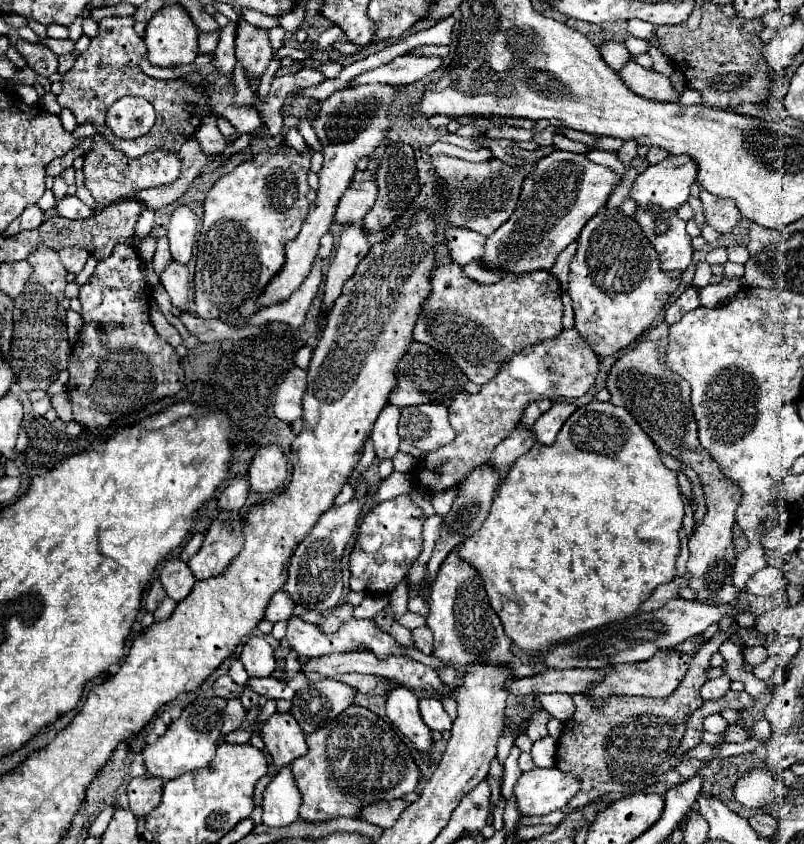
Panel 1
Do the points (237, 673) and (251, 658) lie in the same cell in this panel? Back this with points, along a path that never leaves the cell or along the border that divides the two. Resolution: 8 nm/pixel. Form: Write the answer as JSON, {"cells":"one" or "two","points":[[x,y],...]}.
{"cells":"two","points":[[240,659],[249,677]]}

